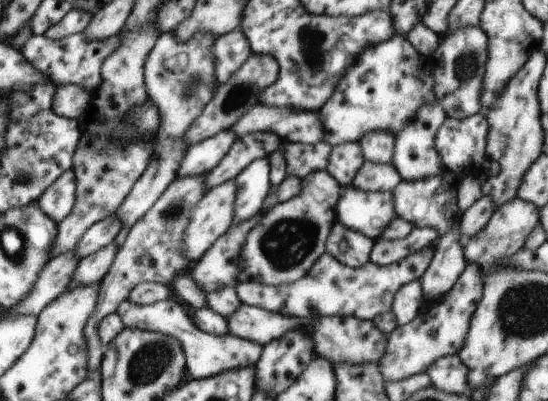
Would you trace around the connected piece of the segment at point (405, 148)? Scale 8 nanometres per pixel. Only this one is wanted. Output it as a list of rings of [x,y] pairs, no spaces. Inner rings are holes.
[[[437,101],[429,106],[422,106],[417,111],[417,115],[408,126],[402,130],[402,135],[395,137],[395,146],[393,151],[393,160],[391,163],[396,168],[402,182],[415,182],[432,176],[444,174],[450,182],[452,173],[443,164],[442,158],[435,148],[435,135],[438,128],[447,118],[445,111],[441,109]]]

